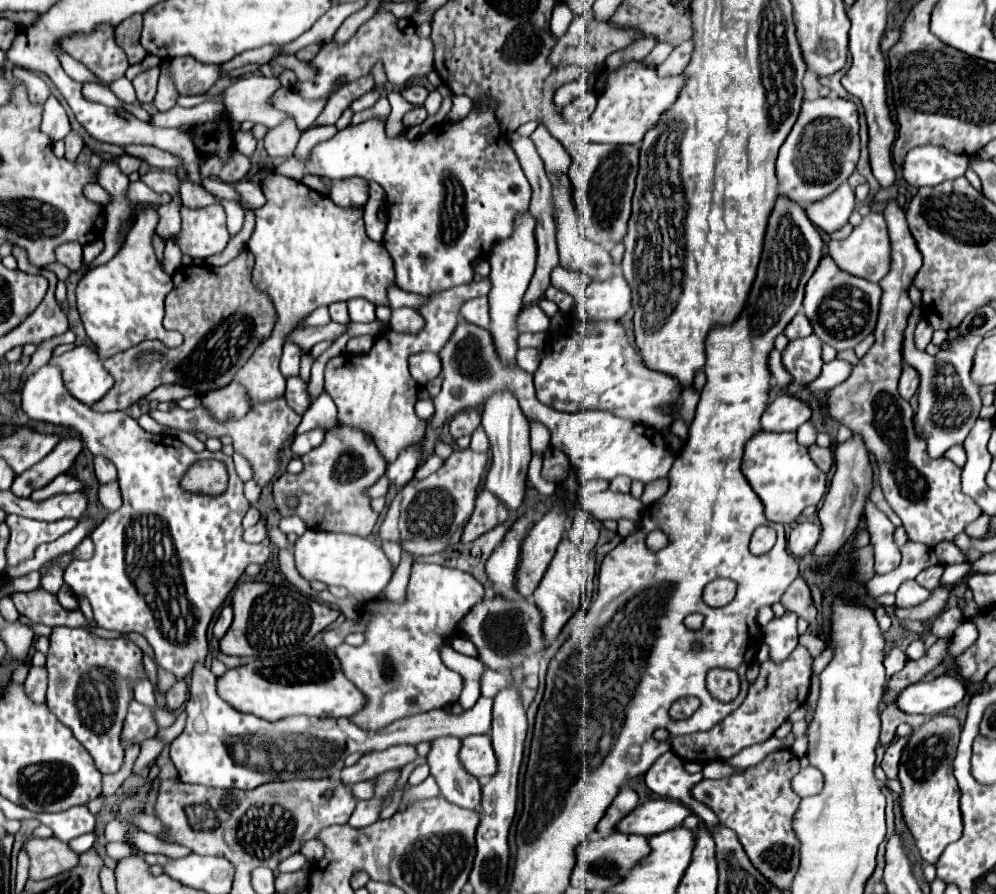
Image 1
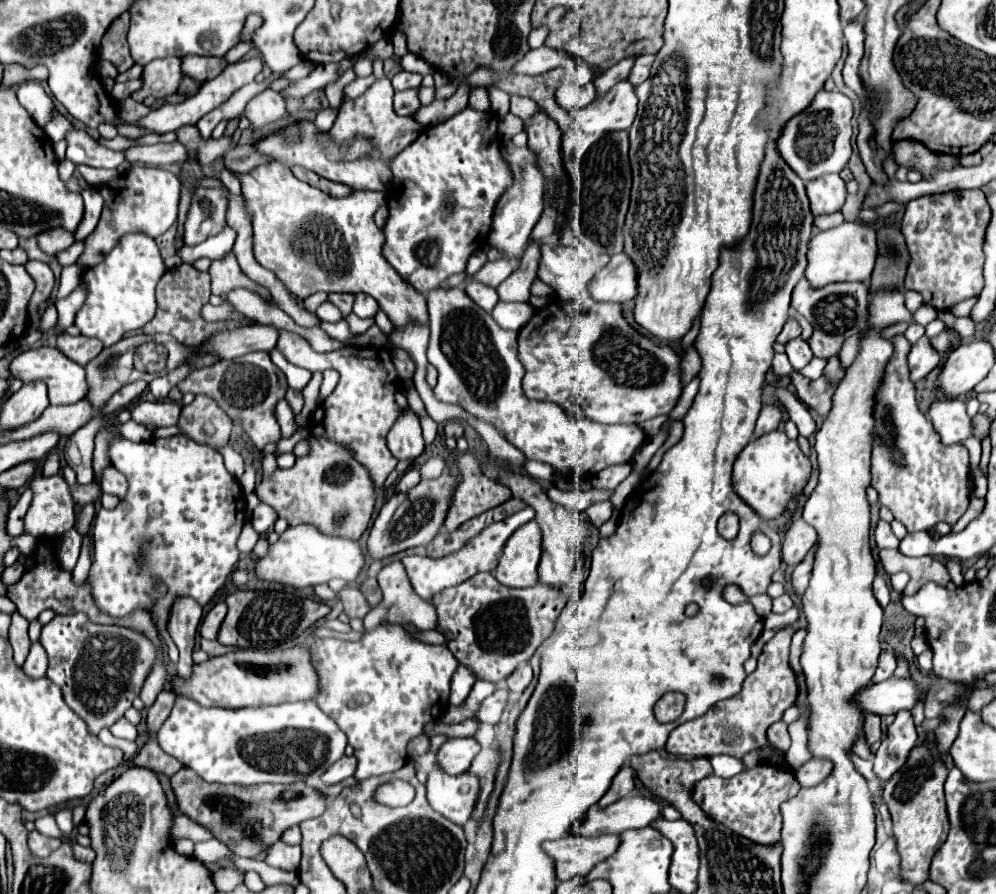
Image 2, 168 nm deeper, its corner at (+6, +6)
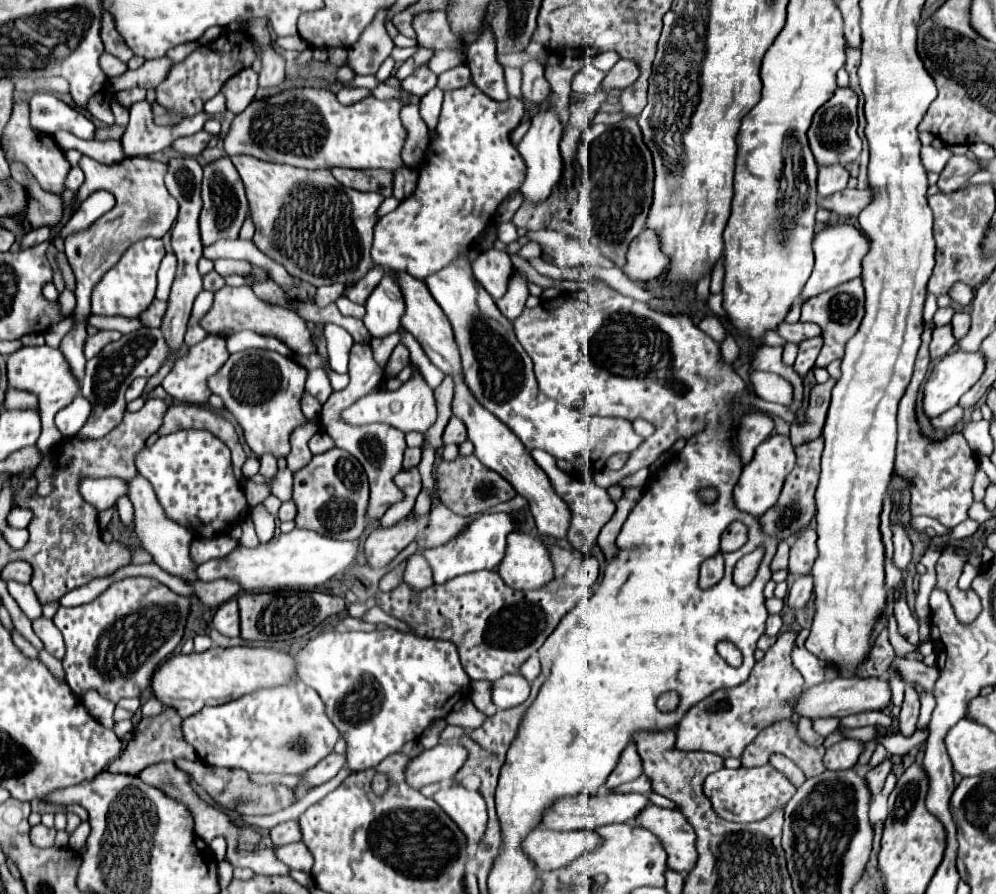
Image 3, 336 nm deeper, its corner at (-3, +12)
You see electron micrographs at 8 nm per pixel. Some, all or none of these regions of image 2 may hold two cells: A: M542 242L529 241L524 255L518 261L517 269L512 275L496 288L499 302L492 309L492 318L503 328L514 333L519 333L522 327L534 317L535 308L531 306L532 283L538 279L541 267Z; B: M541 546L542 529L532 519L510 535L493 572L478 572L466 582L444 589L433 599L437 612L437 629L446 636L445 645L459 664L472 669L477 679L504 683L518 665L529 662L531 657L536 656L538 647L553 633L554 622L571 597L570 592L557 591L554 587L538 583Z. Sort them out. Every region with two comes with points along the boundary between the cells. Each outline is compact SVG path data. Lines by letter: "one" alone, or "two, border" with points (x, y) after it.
A: two, border (499, 300), (513, 301), (527, 302)
B: two, border (492, 572), (502, 584), (510, 587), (523, 588), (538, 583)

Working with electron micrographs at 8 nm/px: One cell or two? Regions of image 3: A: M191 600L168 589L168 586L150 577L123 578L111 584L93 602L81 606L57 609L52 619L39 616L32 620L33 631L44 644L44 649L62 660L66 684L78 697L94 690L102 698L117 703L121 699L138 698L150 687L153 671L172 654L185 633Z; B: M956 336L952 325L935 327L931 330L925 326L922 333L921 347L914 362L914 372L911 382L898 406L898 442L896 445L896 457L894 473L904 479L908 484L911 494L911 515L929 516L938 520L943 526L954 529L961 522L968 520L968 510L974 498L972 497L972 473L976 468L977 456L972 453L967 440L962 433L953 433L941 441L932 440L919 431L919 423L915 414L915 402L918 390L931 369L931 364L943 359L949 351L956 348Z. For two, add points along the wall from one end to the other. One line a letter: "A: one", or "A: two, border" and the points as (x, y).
A: two, border (52, 618), (52, 622), (63, 638), (65, 651), (62, 659)
B: two, border (932, 330), (929, 342), (929, 359), (932, 362)

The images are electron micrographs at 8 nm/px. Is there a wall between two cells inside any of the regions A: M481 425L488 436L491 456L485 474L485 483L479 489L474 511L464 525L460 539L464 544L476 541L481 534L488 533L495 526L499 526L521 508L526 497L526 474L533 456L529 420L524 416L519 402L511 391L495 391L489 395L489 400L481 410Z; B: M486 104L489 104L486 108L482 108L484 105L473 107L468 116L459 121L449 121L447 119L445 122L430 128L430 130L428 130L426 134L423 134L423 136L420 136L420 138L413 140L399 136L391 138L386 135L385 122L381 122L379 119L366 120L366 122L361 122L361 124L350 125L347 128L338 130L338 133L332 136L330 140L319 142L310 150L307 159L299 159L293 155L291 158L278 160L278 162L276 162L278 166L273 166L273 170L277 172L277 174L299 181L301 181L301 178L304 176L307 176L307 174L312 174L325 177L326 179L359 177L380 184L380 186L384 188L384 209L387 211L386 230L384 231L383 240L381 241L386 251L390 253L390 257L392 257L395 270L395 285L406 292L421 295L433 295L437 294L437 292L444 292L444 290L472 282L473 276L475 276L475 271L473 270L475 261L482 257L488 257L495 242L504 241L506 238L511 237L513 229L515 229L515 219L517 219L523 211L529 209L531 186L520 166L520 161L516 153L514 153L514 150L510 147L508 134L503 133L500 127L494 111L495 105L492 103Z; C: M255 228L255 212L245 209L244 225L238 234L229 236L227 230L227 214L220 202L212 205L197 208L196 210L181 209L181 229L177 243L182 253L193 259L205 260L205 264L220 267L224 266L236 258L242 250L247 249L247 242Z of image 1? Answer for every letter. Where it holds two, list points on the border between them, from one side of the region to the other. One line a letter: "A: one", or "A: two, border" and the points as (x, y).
A: two, border (482, 488), (484, 487), (494, 494), (512, 513)
B: one
C: two, border (231, 237), (220, 252), (204, 259)

